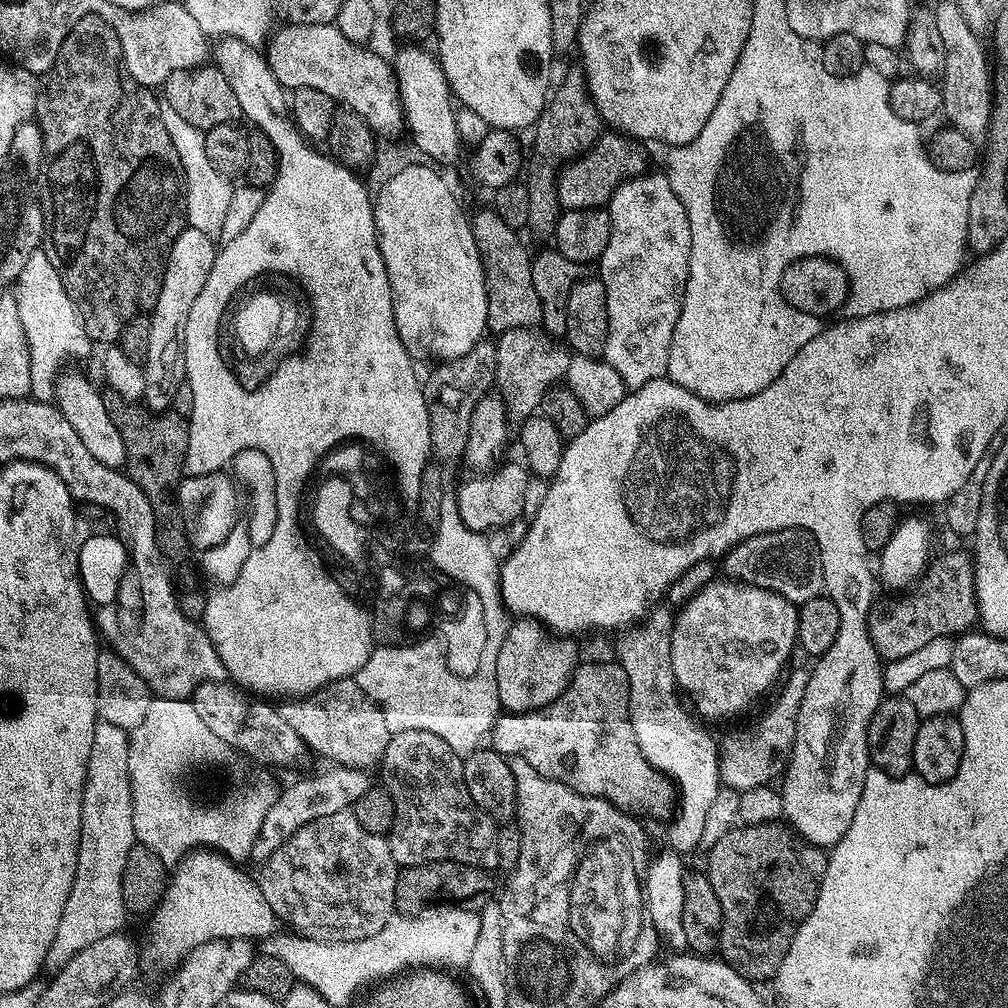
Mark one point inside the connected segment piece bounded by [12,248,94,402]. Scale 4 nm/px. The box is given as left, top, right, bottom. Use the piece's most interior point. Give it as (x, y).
(55, 331)

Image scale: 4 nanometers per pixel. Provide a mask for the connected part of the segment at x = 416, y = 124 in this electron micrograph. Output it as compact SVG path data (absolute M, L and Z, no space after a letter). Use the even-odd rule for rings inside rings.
M400 46L394 59L396 81L400 87L400 104L404 107L407 135L412 135L421 157L440 164L452 164L460 156L462 141L456 129L453 109L448 109L450 93L440 61L427 52L424 46ZM429 156L429 157L428 157ZM437 160L437 161L436 161ZM440 163L440 164L439 164Z

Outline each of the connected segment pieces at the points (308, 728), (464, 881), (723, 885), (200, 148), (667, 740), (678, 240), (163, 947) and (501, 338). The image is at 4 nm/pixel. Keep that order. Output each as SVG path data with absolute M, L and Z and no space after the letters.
M355 679L333 680L307 696L288 698L278 708L282 722L302 738L305 749L317 752L341 768L372 770L386 754L386 746L394 735L382 718L382 709L356 685Z
M435 860L433 864L423 864L413 868L400 868L396 878L396 912L401 916L421 916L437 906L455 906L480 910L489 903L492 880L487 871L475 864L455 864L449 860Z
M777 822L774 824L733 826L724 837L718 839L713 849L706 852L706 858L708 858L706 875L710 886L714 886L714 894L718 894L718 906L722 906L722 926L720 927L720 938L718 941L719 955L725 964L729 964L738 974L742 974L745 980L753 982L759 982L759 980L771 981L775 977L776 971L780 969L782 958L786 958L786 954L790 950L790 942L794 938L794 934L800 928L801 922L812 912L814 902L818 898L820 887L826 874L826 866L828 865L828 856L825 849L817 848L815 844L809 844L803 836L793 832L787 823Z
M163 98L159 99L159 112L162 114L162 124L174 144L180 162L184 181L184 209L187 225L200 230L207 236L219 237L234 192L233 181L231 177L217 170L207 157L203 129L191 126L184 118L179 117L170 102L166 102Z
M648 692L648 740L644 740L644 732L635 732L634 740L642 756L677 786L677 816L668 832L667 845L671 851L684 856L697 849L706 814L722 785L719 778L719 743L692 720L679 700L678 692Z
M655 170L643 172L640 176L630 178L618 185L612 191L612 197L608 200L606 211L610 214L612 233L610 234L610 242L606 242L606 250L598 261L598 267L600 267L598 279L606 286L606 306L608 307L608 337L606 338L602 359L610 366L614 366L614 370L618 370L625 389L635 390L646 386L646 382L665 379L668 374L670 342L674 334L674 326L680 317L680 302L684 299L684 287L686 286L688 267L690 266L690 218L686 214L682 202L678 202L678 194L674 194L667 175L663 171L655 172Z
M193 850L175 866L164 897L151 913L152 956L160 964L175 966L198 946L211 940L250 940L259 942L275 933L278 921L270 902L262 894L259 883L250 881L243 867L216 850Z
M539 327L506 330L495 337L494 343L495 387L508 406L509 421L519 426L539 409L549 388L559 385L567 377L573 353L557 337L548 335Z

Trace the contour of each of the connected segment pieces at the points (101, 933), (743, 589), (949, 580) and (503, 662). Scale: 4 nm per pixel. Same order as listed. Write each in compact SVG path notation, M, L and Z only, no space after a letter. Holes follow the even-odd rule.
M97 719L82 798L76 877L70 898L66 898L66 910L62 910L62 922L58 922L54 942L48 951L49 969L60 969L78 954L78 950L90 946L90 942L117 935L123 929L120 927L124 919L129 919L128 907L122 902L122 870L126 870L126 858L138 843L133 825L128 738L125 729Z
M715 578L702 585L693 597L679 606L672 621L670 638L670 659L677 689L684 696L688 695L693 706L708 720L736 716L746 711L755 700L762 699L768 691L771 693L785 671L784 663L791 656L792 648L794 652L798 644L797 605L777 592L745 584L735 578L723 579Z
M948 552L929 563L918 586L911 589L909 600L892 604L885 612L873 611L868 618L868 633L876 652L885 661L906 658L926 642L947 636L955 638L977 623L976 566L971 555ZM973 623L973 624L972 624Z
M520 618L515 623L513 628L511 625L505 631L504 641L498 650L498 698L505 713L533 712L554 702L554 698L558 698L572 681L572 674L578 667L577 641L547 636L544 625L538 620Z

